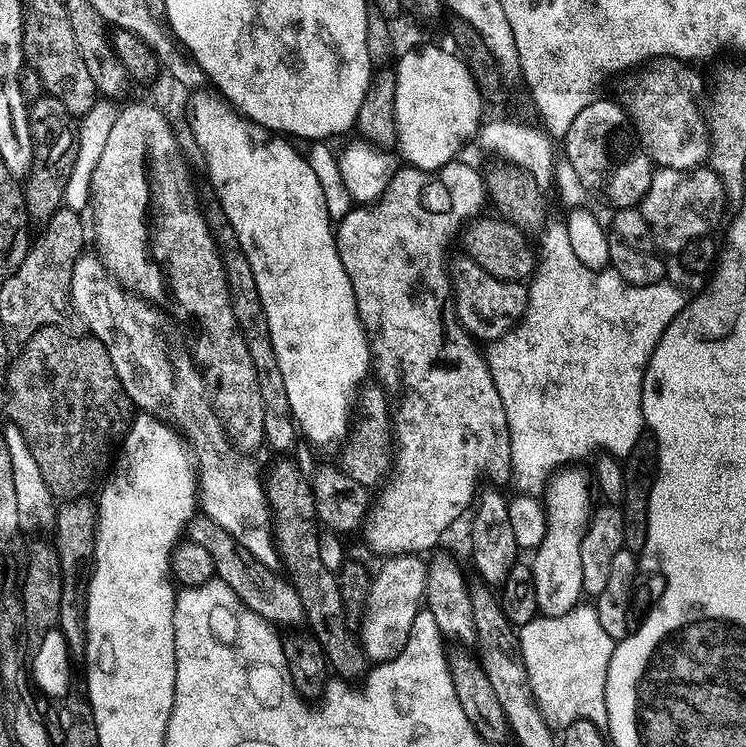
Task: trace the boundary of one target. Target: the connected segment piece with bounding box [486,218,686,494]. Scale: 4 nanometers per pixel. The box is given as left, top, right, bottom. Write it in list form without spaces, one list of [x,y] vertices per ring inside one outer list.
[[[549,219],[543,225],[544,232],[544,252],[542,248],[542,262],[537,263],[536,271],[530,277],[528,289],[528,305],[524,311],[524,316],[506,334],[502,334],[497,340],[491,341],[486,348],[486,359],[488,369],[494,378],[494,386],[498,386],[498,398],[502,398],[502,406],[506,410],[506,422],[510,430],[510,454],[512,455],[512,474],[518,481],[520,480],[520,492],[524,494],[540,494],[547,489],[549,481],[565,466],[576,462],[579,456],[587,454],[590,448],[598,448],[611,456],[623,458],[634,450],[634,446],[645,435],[646,425],[642,414],[642,382],[644,381],[644,371],[650,362],[650,354],[654,354],[654,346],[658,346],[658,338],[674,322],[677,314],[683,310],[686,303],[686,295],[680,288],[675,288],[669,282],[651,284],[650,286],[634,286],[626,283],[625,280],[611,270],[597,270],[582,266],[578,262],[578,257],[574,254],[574,249],[570,247],[570,237],[566,234],[564,220]]]

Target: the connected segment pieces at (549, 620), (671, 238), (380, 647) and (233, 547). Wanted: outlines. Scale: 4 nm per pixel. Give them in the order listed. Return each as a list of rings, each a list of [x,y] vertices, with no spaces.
[[[577,606],[571,608],[565,616],[542,616],[537,615],[536,619],[526,622],[526,626],[519,629],[520,649],[524,651],[524,665],[528,671],[528,681],[532,687],[532,693],[536,699],[536,705],[540,707],[540,712],[544,715],[544,719],[553,726],[563,726],[574,722],[575,720],[589,720],[594,722],[601,730],[607,729],[608,711],[606,710],[606,678],[608,677],[608,667],[610,666],[610,658],[612,657],[612,649],[614,641],[610,638],[610,634],[606,634],[606,630],[602,630],[602,622],[598,622],[598,614],[595,607]]]
[[[657,167],[652,174],[650,190],[646,190],[638,207],[646,214],[646,222],[650,222],[657,249],[664,254],[679,254],[690,238],[707,236],[713,231],[712,227],[724,216],[724,204],[728,203],[727,187],[711,167],[690,170]]]
[[[417,553],[387,557],[382,563],[384,564],[380,570],[373,575],[367,606],[360,620],[360,626],[362,626],[362,630],[360,629],[361,644],[369,661],[374,664],[392,660],[405,648],[414,618],[422,610],[425,584],[428,581],[427,561]]]
[[[197,517],[190,525],[190,540],[191,543],[202,546],[208,551],[210,558],[214,558],[216,576],[226,586],[230,586],[230,590],[234,590],[234,594],[238,594],[241,602],[254,614],[258,614],[269,624],[279,626],[281,629],[305,623],[304,607],[295,587],[286,580],[285,583],[276,577],[277,573],[262,562],[258,562],[254,554],[246,552],[233,536],[222,530],[222,526],[218,526],[207,517]]]

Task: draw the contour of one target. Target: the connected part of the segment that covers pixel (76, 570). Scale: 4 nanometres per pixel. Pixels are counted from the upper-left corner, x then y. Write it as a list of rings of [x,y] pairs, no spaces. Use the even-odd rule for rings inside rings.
[[[88,498],[65,501],[56,509],[54,543],[58,554],[58,566],[62,574],[62,598],[58,618],[62,634],[65,636],[65,647],[73,661],[83,661],[88,635],[86,634],[86,618],[84,617],[84,600],[82,585],[90,568],[90,561],[96,545],[96,504]]]

